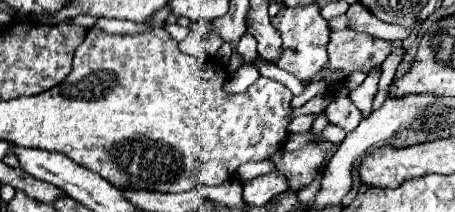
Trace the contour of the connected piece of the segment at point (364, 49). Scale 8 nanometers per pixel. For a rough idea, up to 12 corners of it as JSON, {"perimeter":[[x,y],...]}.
{"perimeter":[[344,30],[330,36],[330,68],[368,72],[390,54],[390,44]]}

